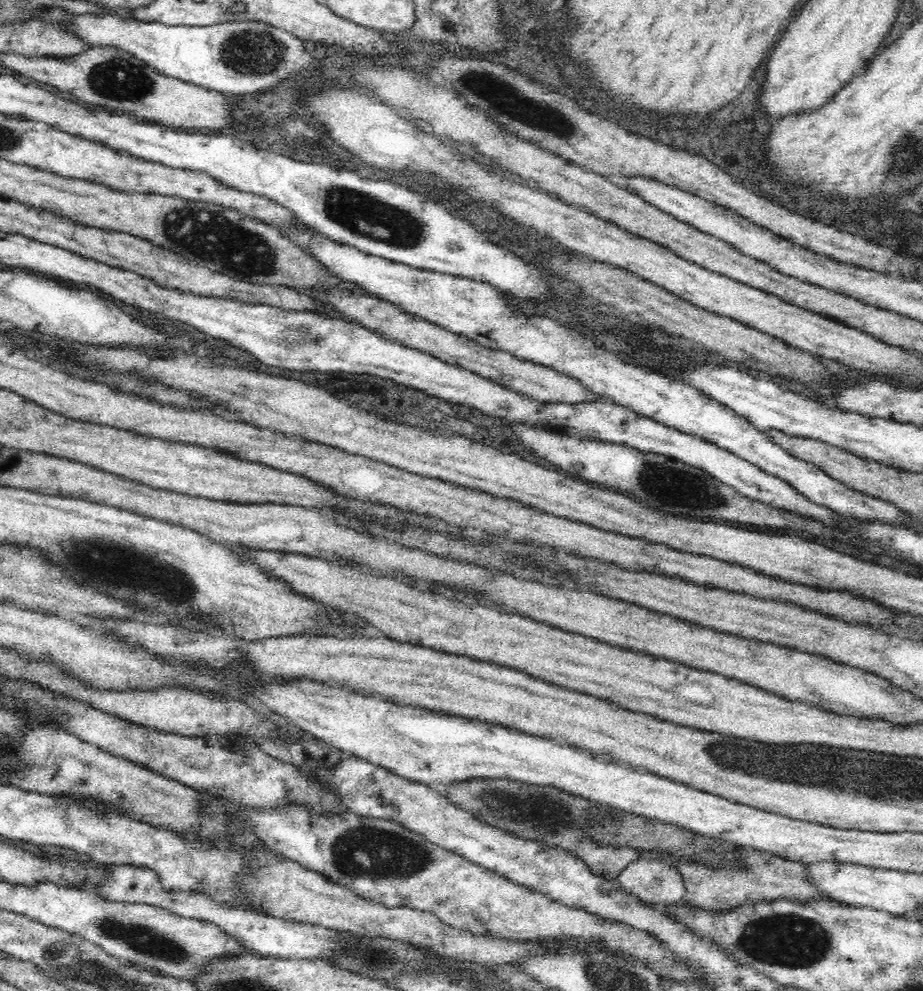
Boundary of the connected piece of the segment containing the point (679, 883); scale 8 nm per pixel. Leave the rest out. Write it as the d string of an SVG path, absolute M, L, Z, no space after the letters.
M640 858L628 864L616 880L627 893L659 908L685 896L683 876L664 859Z

